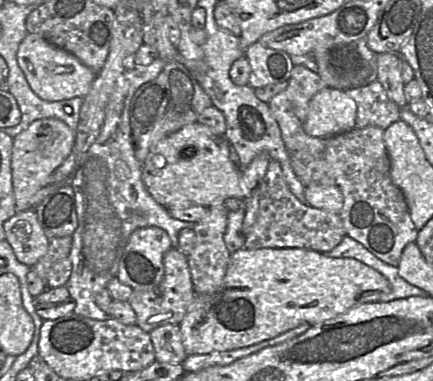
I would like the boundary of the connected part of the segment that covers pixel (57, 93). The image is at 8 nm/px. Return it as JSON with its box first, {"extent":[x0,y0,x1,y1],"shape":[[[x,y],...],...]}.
{"extent":[17,33,97,101],"shape":[[[28,33],[22,40],[17,51],[17,61],[30,88],[46,101],[83,98],[88,94],[97,76],[97,73],[84,65],[72,53],[49,43],[37,34]]]}

